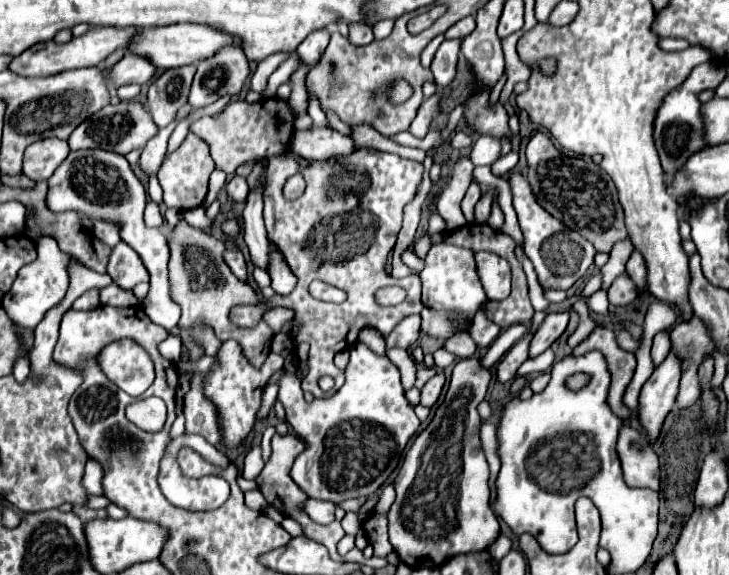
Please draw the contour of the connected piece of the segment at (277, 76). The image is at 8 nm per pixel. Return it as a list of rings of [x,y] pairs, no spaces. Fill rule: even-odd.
[[[293,55],[293,57],[289,57],[271,77],[269,77],[269,81],[267,81],[267,87],[265,87],[265,91],[261,93],[261,99],[265,99],[265,97],[275,97],[275,91],[277,91],[277,87],[281,85],[281,83],[285,83],[285,81],[289,81],[289,75],[293,73],[297,69],[297,55]]]

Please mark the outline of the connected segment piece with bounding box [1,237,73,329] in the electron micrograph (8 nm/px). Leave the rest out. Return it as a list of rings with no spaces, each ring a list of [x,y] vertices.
[[[41,237],[37,241],[37,253],[39,253],[39,257],[19,271],[11,291],[5,293],[5,297],[1,301],[1,307],[21,329],[35,329],[39,325],[39,321],[45,317],[45,313],[51,307],[61,303],[61,299],[65,297],[65,293],[69,289],[69,263],[73,257],[63,253],[57,247],[57,241],[53,241],[49,237]]]

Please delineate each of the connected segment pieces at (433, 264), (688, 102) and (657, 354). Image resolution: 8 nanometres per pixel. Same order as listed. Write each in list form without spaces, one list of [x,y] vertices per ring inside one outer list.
[[[447,243],[433,245],[425,257],[425,269],[421,271],[421,281],[423,281],[423,303],[429,309],[445,309],[445,311],[457,309],[473,317],[479,305],[487,301],[481,279],[477,275],[475,253],[471,249],[453,247]]]
[[[673,89],[665,97],[663,105],[659,107],[653,137],[655,137],[655,147],[657,147],[661,167],[665,173],[675,173],[685,163],[685,157],[689,157],[689,153],[703,149],[707,145],[699,109],[701,109],[701,101],[697,101],[697,95],[687,93],[687,91],[679,91],[679,89]]]
[[[661,331],[653,337],[653,347],[651,347],[651,359],[653,359],[653,367],[661,365],[669,353],[669,337],[665,337],[667,331]]]

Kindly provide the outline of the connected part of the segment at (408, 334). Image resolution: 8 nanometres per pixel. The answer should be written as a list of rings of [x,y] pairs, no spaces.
[[[407,315],[387,335],[387,349],[391,349],[391,347],[409,349],[417,341],[417,337],[419,337],[419,329],[421,329],[421,317],[419,315]]]

